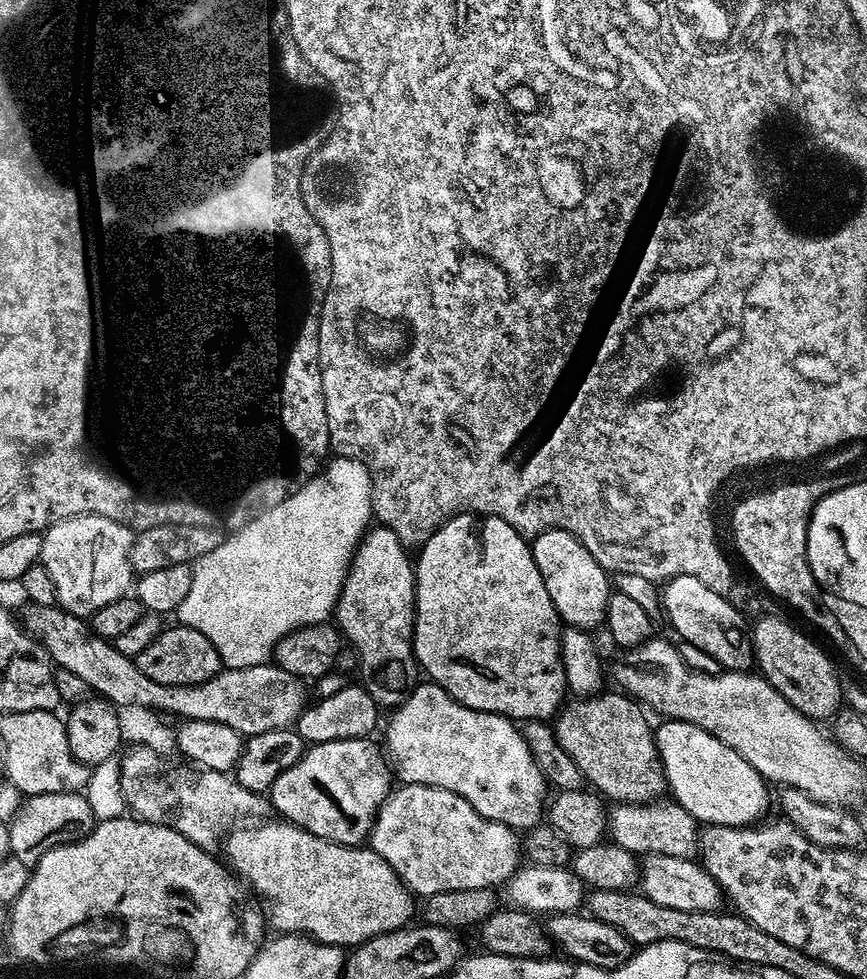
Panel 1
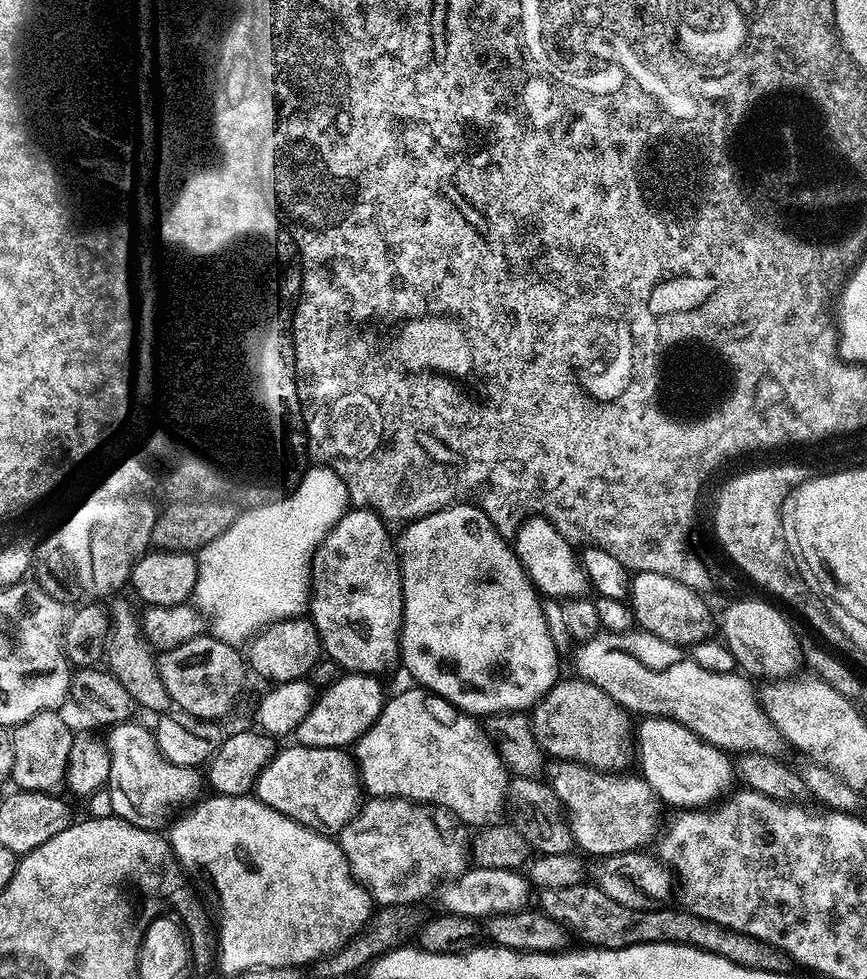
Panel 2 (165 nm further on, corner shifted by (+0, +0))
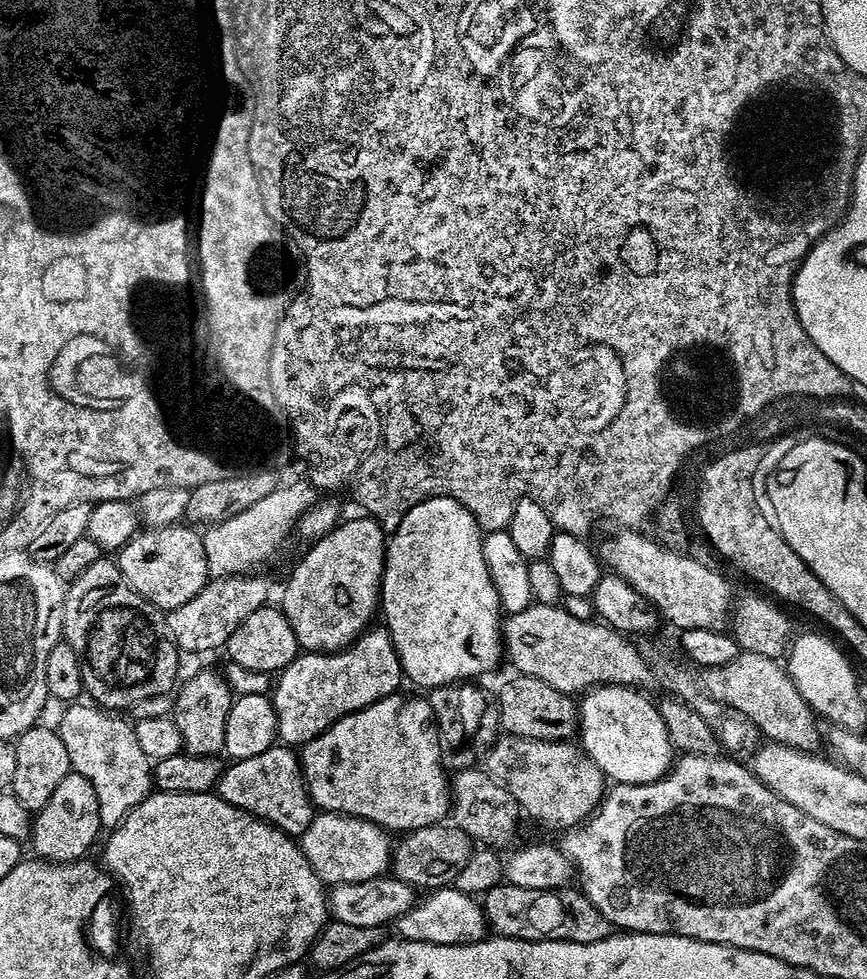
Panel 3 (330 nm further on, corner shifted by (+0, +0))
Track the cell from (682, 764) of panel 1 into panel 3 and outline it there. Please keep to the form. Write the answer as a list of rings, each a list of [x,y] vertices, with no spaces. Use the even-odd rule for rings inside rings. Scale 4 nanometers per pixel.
[[[601,684],[578,704],[578,740],[584,753],[604,771],[609,781],[618,784],[661,780],[674,763],[674,749],[659,707],[640,692],[643,691],[623,684]]]

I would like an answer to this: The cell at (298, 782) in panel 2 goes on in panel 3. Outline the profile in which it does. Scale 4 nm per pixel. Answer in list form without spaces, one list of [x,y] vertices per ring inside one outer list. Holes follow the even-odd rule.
[[[273,746],[262,754],[254,754],[254,758],[238,760],[229,765],[229,768],[227,765],[221,771],[216,782],[216,795],[230,802],[230,806],[238,806],[259,820],[267,820],[293,838],[302,836],[312,822],[314,805],[308,797],[297,753],[291,747]]]

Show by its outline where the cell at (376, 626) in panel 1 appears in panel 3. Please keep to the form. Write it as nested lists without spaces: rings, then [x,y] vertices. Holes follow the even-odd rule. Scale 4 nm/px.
[[[361,514],[357,520],[345,519],[331,528],[292,568],[284,584],[284,617],[294,630],[294,638],[304,652],[338,652],[348,648],[373,623],[372,615],[380,608],[380,583],[384,577],[386,533],[377,520]]]

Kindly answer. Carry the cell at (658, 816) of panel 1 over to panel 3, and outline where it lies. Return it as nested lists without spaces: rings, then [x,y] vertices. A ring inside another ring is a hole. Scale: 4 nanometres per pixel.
[[[504,734],[483,756],[483,771],[493,776],[527,815],[529,812],[552,828],[567,830],[583,824],[604,798],[604,771],[584,753],[583,747],[567,740],[535,740]]]

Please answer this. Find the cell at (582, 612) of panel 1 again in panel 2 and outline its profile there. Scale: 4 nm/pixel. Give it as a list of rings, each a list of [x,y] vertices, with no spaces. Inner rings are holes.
[[[532,514],[521,523],[514,537],[514,551],[533,588],[545,597],[583,596],[589,591],[587,572],[577,549],[545,516]]]

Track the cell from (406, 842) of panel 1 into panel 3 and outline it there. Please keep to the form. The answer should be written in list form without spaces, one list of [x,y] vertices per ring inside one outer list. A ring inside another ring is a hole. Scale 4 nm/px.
[[[323,810],[315,813],[298,843],[316,876],[328,886],[374,879],[383,875],[391,865],[391,835],[368,820],[344,813]]]

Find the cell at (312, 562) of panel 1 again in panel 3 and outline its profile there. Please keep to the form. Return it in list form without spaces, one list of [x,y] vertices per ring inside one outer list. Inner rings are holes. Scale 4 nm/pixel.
[[[307,482],[278,486],[266,498],[254,502],[254,506],[246,506],[234,518],[226,518],[222,522],[203,529],[204,549],[206,550],[206,566],[209,577],[239,576],[252,574],[275,554],[288,531],[306,509],[318,499],[317,489]]]

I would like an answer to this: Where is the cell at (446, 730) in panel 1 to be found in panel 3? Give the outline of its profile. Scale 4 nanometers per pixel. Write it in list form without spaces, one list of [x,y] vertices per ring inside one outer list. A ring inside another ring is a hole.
[[[393,694],[374,702],[369,708],[363,708],[357,712],[351,712],[338,722],[329,726],[318,738],[314,738],[309,744],[303,745],[298,759],[304,774],[304,784],[308,788],[308,797],[312,799],[317,809],[326,812],[344,813],[347,816],[356,816],[358,819],[368,820],[392,834],[407,834],[415,828],[425,828],[431,824],[443,821],[450,812],[450,776],[444,773],[444,764],[440,761],[440,744],[436,741],[438,737],[438,725],[432,708],[427,699],[403,700],[400,694]]]

